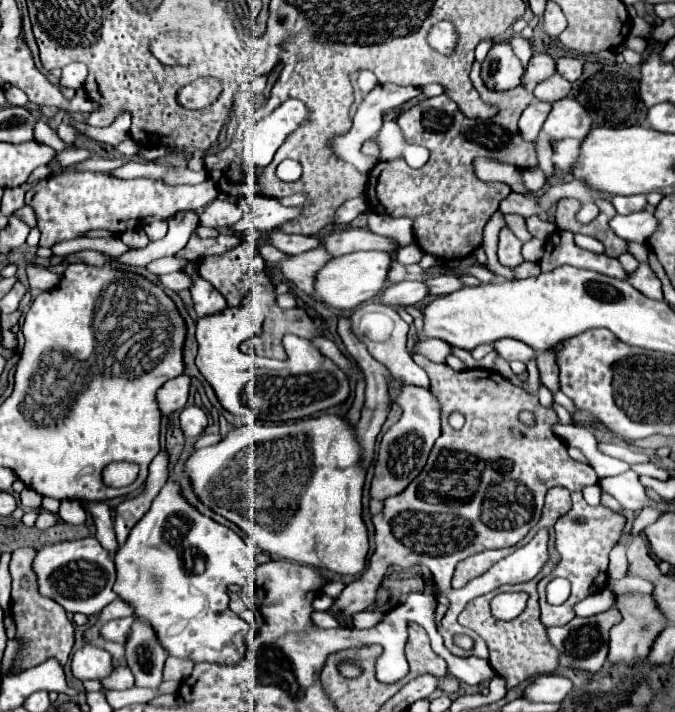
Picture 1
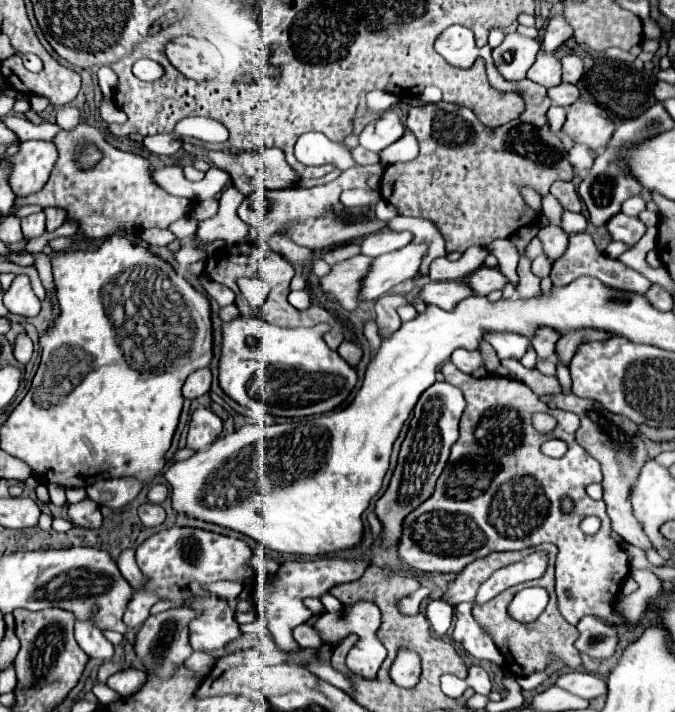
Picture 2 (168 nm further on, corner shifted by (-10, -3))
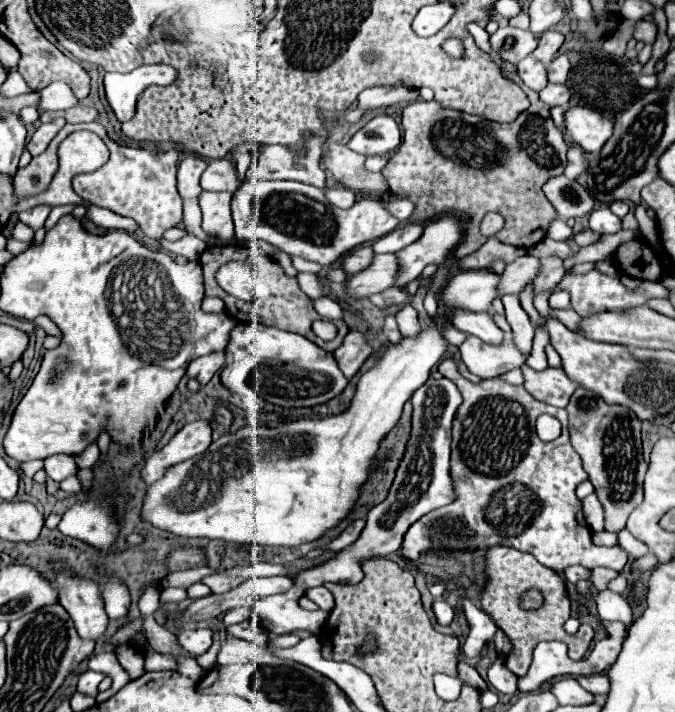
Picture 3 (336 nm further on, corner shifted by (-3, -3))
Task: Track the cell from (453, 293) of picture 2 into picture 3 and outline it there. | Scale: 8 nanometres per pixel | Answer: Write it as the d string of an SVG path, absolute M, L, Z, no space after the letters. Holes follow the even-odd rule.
M466 270L460 272L456 276L452 276L448 280L448 284L442 290L442 300L448 308L464 308L464 310L472 310L472 312L480 312L480 310L490 310L492 308L492 300L498 298L498 282L500 276L488 270Z

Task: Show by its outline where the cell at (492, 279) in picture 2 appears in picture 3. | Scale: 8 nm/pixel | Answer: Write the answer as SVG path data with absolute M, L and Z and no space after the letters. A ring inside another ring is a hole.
M526 254L506 266L504 274L500 276L498 288L502 294L520 294L528 284L536 280L538 274L540 274L540 260Z

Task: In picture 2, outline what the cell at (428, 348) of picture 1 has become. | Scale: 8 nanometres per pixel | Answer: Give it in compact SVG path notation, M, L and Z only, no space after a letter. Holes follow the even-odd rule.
M457 348L457 350L451 354L449 362L455 364L455 366L457 366L461 372L465 372L465 374L471 374L475 368L483 366L483 358L481 358L479 350L469 352L469 350L465 350L465 348Z

